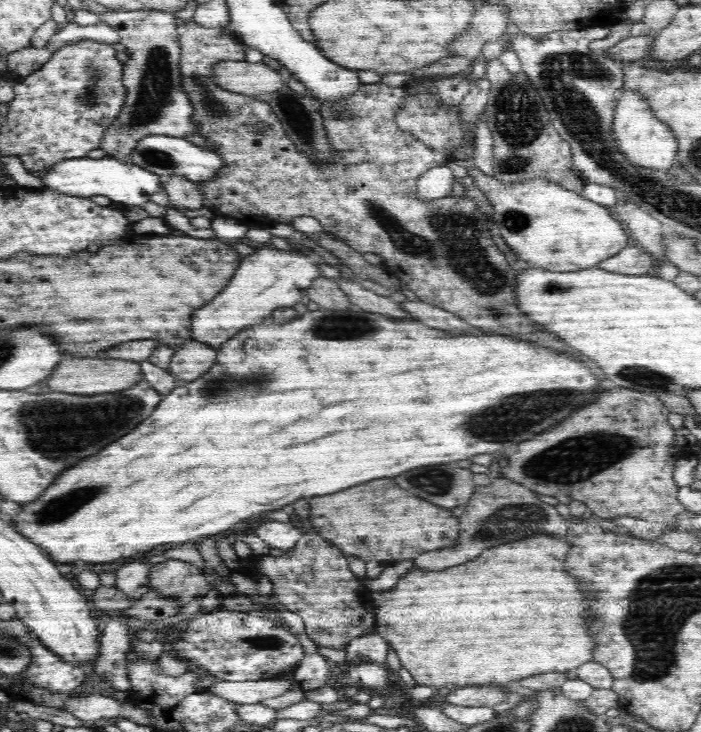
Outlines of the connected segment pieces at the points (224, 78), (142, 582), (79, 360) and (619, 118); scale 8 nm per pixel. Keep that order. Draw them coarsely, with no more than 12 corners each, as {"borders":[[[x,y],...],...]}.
{"borders":[[[225,60],[213,66],[224,90],[259,98],[286,87],[263,62]],[[148,564],[119,568],[115,587],[138,600],[151,590]],[[66,356],[54,392],[102,394],[143,378],[136,361]],[[620,92],[617,149],[636,166],[668,170],[678,142],[637,92]]]}

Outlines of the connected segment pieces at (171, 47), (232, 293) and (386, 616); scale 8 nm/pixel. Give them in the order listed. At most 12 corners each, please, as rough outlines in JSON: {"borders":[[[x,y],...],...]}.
{"borders":[[[111,10],[125,104],[99,148],[196,136],[175,13]],[[262,248],[192,314],[192,338],[220,346],[278,306],[306,301],[309,256]],[[530,536],[371,594],[418,685],[593,660],[570,544]]]}

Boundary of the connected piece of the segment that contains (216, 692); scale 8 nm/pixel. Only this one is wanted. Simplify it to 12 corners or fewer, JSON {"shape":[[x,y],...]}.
{"shape":[[293,681],[216,682],[210,695],[258,704],[293,689]]}

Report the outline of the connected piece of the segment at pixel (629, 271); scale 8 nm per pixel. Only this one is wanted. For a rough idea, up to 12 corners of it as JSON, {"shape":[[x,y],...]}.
{"shape":[[626,246],[612,258],[599,262],[608,272],[643,275],[655,272],[652,255]]}

